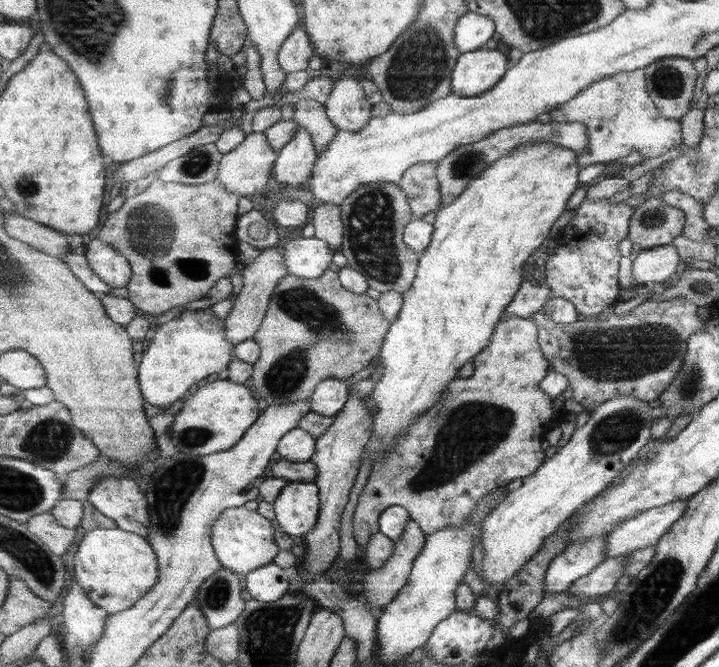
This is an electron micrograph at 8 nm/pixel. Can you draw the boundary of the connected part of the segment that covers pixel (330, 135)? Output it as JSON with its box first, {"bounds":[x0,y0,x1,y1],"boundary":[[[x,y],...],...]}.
{"bounds":[294,100,341,152],"boundary":[[[302,100],[294,103],[294,120],[313,134],[319,152],[326,152],[341,130],[329,117],[326,103],[318,100]]]}

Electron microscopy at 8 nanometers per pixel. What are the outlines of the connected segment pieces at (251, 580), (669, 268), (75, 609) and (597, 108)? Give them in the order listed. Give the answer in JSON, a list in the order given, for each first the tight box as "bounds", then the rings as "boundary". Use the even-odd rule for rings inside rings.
[{"bounds":[244,563,292,602],"boundary":[[[270,563],[248,573],[244,582],[251,596],[257,601],[278,602],[290,593],[291,578],[292,571]]]},{"bounds":[632,243,680,286],"boundary":[[[673,243],[642,248],[633,261],[632,276],[638,286],[663,286],[676,272],[680,255]]]},{"bounds":[62,581,111,651],"boundary":[[[77,581],[69,589],[64,605],[66,626],[62,627],[76,634],[82,648],[87,651],[88,648],[96,648],[96,644],[106,634],[106,624],[111,614],[98,606]]]},{"bounds":[549,69,683,170],"boundary":[[[644,69],[618,72],[612,76],[606,76],[598,82],[592,82],[584,90],[580,90],[572,100],[565,102],[564,105],[558,105],[558,108],[554,108],[549,114],[556,122],[580,122],[588,127],[588,150],[578,154],[578,170],[596,162],[620,160],[632,150],[637,150],[644,157],[658,157],[683,144],[681,123],[664,118],[650,98]]]}]

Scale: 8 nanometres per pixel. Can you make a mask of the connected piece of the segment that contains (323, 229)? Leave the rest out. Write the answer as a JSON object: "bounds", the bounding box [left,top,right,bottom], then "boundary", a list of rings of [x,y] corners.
{"bounds":[313,203,345,252],"boundary":[[[324,203],[315,209],[313,225],[316,228],[316,238],[329,242],[330,248],[341,252],[345,244],[345,222],[342,218],[342,205]]]}

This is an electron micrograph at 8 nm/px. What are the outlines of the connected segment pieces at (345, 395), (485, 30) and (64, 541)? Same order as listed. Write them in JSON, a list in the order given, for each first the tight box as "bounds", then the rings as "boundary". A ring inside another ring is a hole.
[{"bounds":[311,377,351,418],"boundary":[[[334,377],[322,381],[311,399],[313,411],[336,418],[345,409],[351,396],[349,383]]]},{"bounds":[456,11,497,53],"boundary":[[[468,11],[456,25],[456,44],[462,53],[475,52],[485,48],[496,31],[497,24],[492,18]]]},{"bounds":[30,512,78,556],"boundary":[[[53,512],[38,514],[30,521],[30,531],[43,539],[55,553],[62,556],[74,546],[78,540],[78,532],[75,529],[62,526]]]}]

